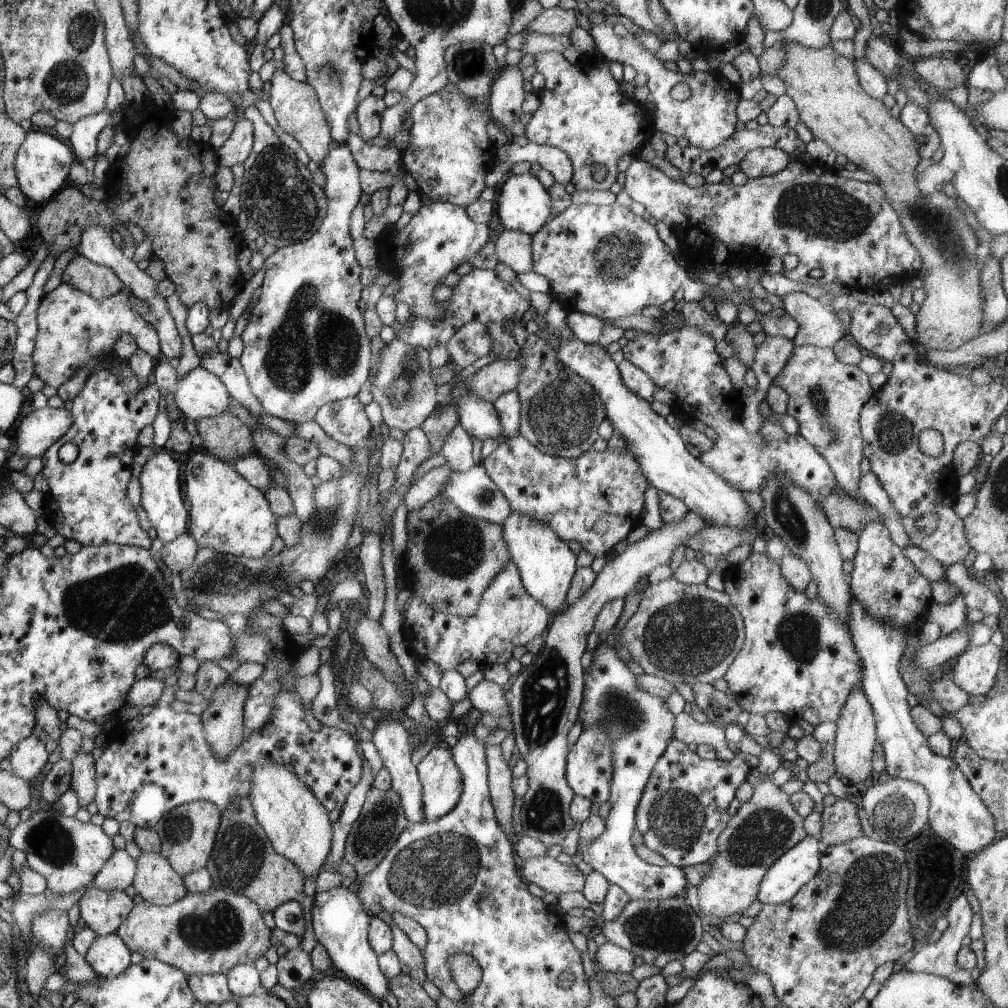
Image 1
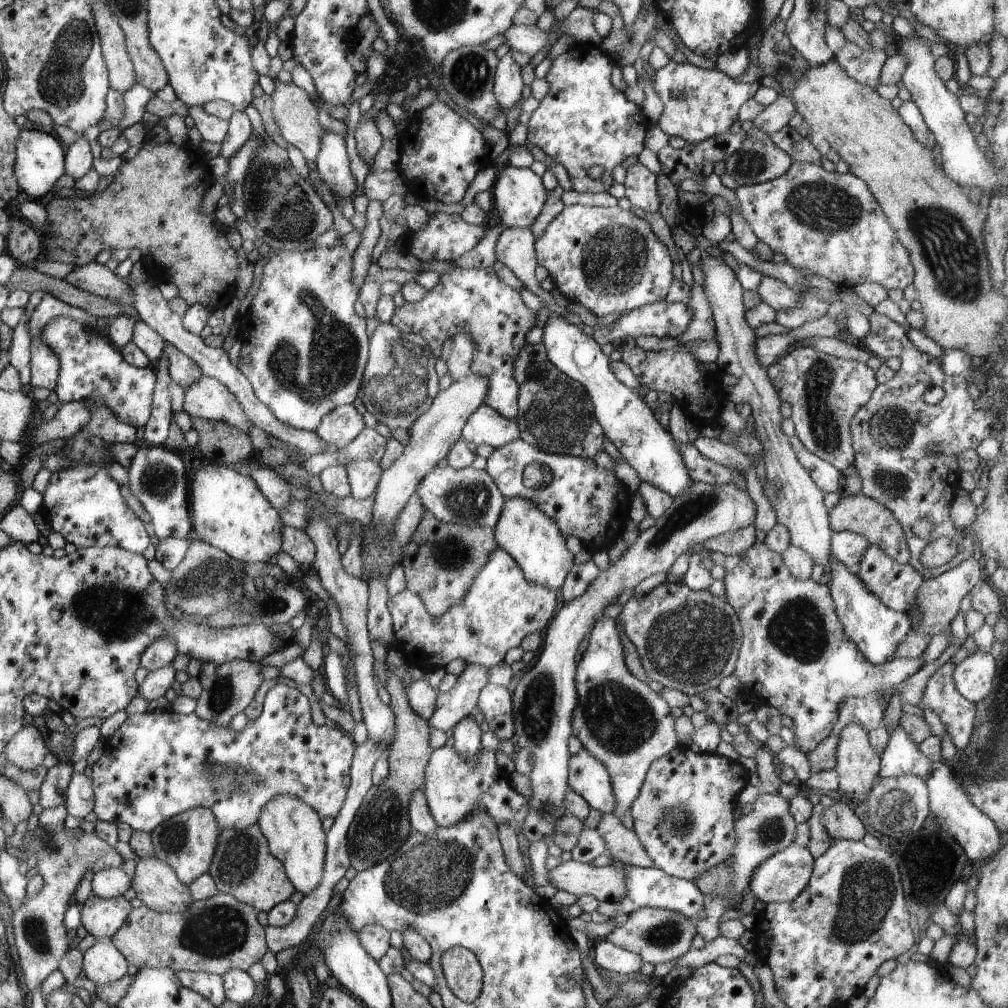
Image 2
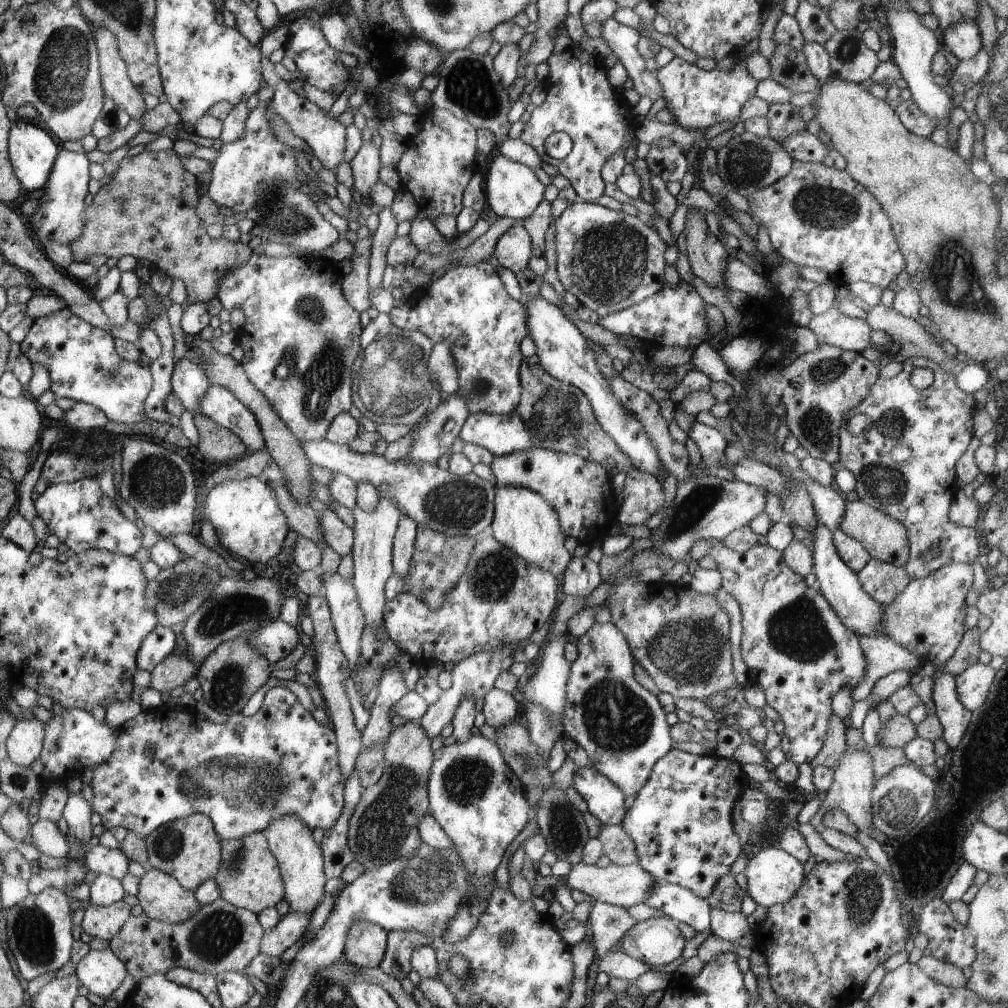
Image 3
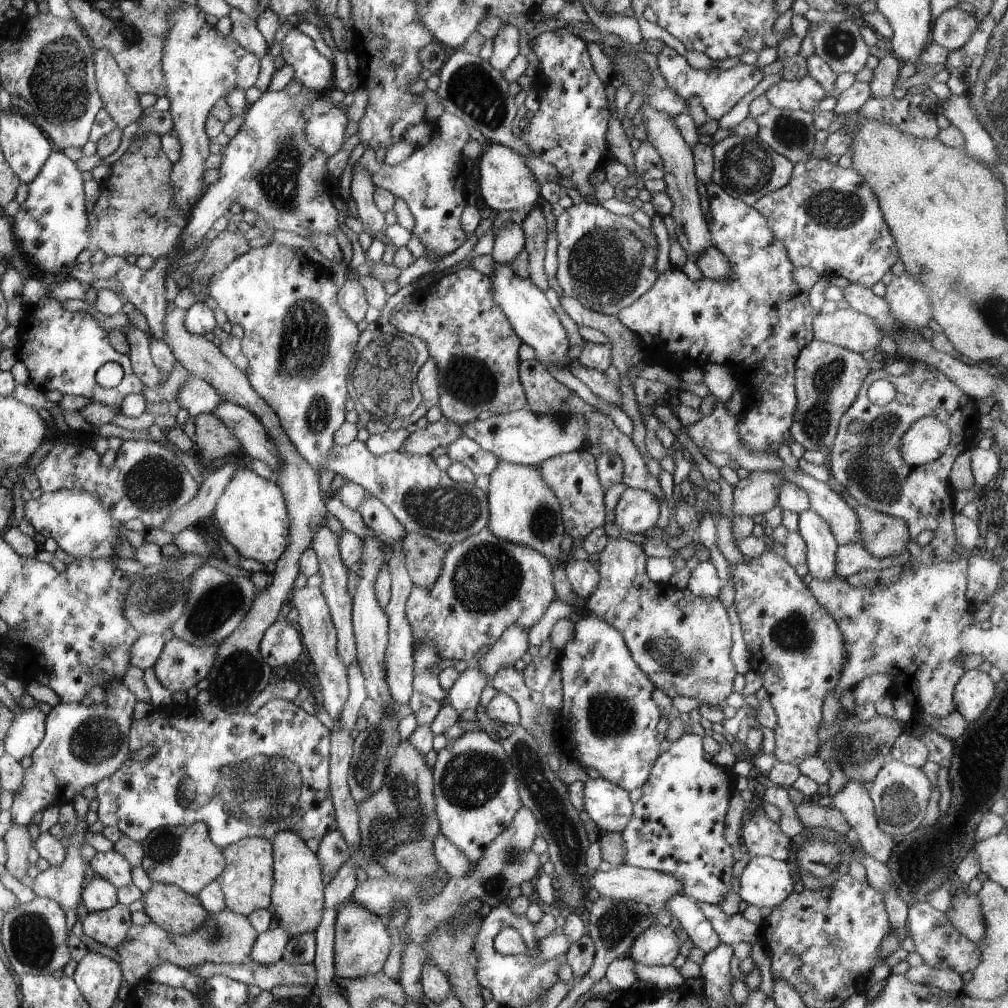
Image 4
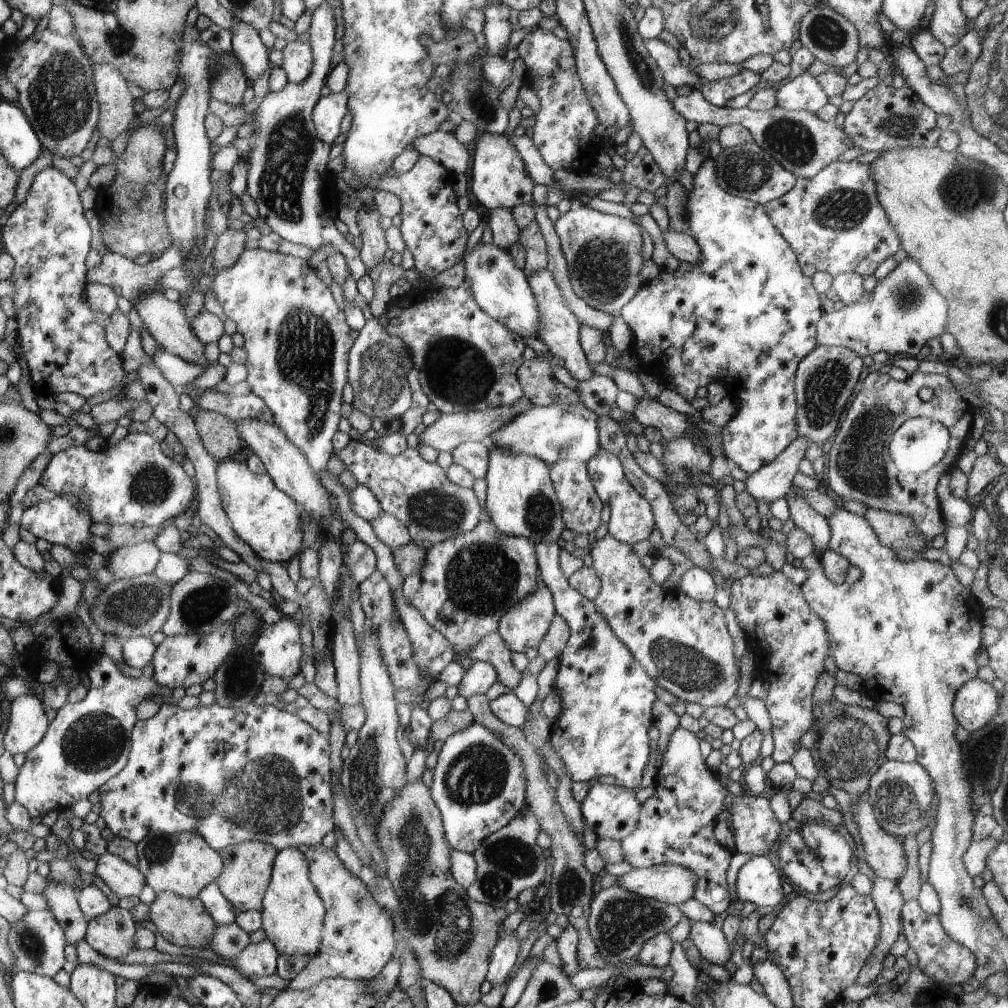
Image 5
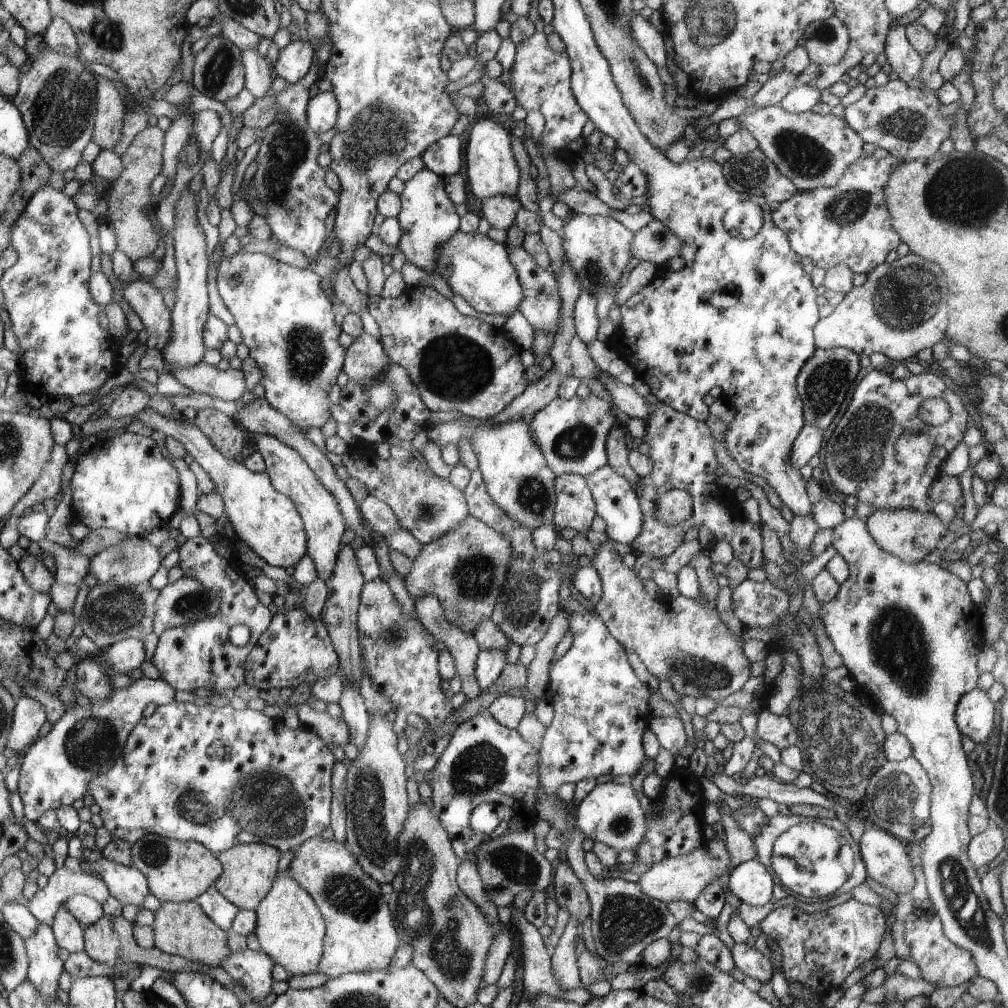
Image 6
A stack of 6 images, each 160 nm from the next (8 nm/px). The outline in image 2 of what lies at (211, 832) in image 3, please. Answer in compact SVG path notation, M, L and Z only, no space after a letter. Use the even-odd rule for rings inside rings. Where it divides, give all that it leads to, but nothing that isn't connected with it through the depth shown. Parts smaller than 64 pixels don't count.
M196 807L184 811L168 821L164 821L151 832L155 857L168 863L178 873L178 877L190 886L198 877L209 872L221 829L211 810Z

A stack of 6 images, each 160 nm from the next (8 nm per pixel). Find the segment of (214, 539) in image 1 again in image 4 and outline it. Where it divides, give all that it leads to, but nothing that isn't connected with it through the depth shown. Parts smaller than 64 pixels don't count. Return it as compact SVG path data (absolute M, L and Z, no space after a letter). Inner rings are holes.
M248 468L238 469L222 494L217 496L216 501L211 522L220 528L218 532L234 546L242 558L254 558L267 565L269 562L278 561L283 556L289 543L290 521L286 498L275 480L262 478Z

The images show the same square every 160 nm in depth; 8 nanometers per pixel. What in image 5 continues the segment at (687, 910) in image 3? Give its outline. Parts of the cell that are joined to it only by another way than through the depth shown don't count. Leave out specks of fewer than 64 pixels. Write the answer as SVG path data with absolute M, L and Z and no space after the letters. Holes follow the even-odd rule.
M690 919L690 941L709 964L725 966L731 959L729 944L720 928Z

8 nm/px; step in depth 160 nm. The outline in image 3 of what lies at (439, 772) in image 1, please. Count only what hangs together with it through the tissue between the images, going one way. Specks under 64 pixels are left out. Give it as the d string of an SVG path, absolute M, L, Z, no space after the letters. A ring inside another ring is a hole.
M472 735L465 741L443 745L433 752L433 757L427 784L429 812L453 842L469 880L464 906L447 922L443 934L447 943L456 944L476 928L484 914L496 882L494 872L505 849L529 821L532 807L526 799L526 790L505 763L494 740Z

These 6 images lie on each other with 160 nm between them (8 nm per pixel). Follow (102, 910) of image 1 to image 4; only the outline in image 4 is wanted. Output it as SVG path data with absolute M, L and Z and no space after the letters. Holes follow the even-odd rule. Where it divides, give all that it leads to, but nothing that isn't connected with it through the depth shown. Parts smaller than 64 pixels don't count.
M117 902L108 910L88 913L82 926L88 938L116 950L127 940L132 922L128 908Z

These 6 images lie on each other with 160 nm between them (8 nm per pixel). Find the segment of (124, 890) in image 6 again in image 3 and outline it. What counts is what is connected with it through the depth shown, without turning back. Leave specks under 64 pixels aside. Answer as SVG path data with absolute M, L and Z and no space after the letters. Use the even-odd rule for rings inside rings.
M96 845L88 848L85 854L85 864L87 870L93 870L99 875L108 875L118 880L122 880L128 872L128 858L124 856L120 849L104 848L102 845Z

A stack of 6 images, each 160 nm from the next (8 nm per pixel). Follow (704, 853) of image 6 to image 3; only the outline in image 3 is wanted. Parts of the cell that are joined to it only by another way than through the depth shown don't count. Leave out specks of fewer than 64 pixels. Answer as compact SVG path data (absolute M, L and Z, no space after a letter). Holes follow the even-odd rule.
M582 862L572 866L567 874L566 882L571 889L586 892L594 901L630 908L642 904L649 897L655 885L655 878L646 872L638 863L633 865L614 865L612 862L606 868L587 865Z

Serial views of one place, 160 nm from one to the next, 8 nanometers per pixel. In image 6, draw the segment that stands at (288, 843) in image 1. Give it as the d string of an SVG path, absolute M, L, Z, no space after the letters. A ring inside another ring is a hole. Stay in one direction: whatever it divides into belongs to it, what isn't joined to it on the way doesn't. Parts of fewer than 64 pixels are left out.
M286 871L276 879L276 890L272 889L255 909L257 925L254 934L265 952L276 965L283 966L292 976L316 973L327 931L324 917L307 890L304 890Z

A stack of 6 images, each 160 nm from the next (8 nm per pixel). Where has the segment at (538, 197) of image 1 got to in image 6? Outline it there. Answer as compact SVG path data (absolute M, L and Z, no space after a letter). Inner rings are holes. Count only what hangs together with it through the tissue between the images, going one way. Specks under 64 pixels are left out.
M478 115L478 120L471 125L466 140L466 182L470 192L478 198L485 199L496 195L515 196L518 188L520 169L511 145L510 130L496 121Z

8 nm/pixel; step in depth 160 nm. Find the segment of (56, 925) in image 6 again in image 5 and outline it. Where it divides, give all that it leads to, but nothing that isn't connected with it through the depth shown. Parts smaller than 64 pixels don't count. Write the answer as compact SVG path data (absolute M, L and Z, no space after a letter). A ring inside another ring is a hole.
M46 884L42 896L50 908L50 912L60 922L67 944L77 944L85 938L87 921L78 905L77 890L68 884Z

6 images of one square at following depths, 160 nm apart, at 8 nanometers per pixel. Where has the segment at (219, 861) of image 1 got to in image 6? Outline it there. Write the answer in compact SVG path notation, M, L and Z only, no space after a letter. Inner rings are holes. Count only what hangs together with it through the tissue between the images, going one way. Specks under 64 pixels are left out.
M243 843L220 853L218 859L223 866L222 874L214 884L218 892L239 909L258 908L272 890L274 879L278 874L280 851L268 843Z

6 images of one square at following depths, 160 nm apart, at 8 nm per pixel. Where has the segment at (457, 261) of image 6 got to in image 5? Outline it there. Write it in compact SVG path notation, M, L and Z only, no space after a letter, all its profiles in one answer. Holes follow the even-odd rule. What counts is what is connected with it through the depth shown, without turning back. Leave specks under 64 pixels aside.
M478 244L467 248L461 261L466 266L466 282L476 298L476 304L490 314L492 318L504 324L510 331L522 338L538 338L540 326L540 308L536 296L530 288L528 278L523 270L516 267L508 251L492 244Z

